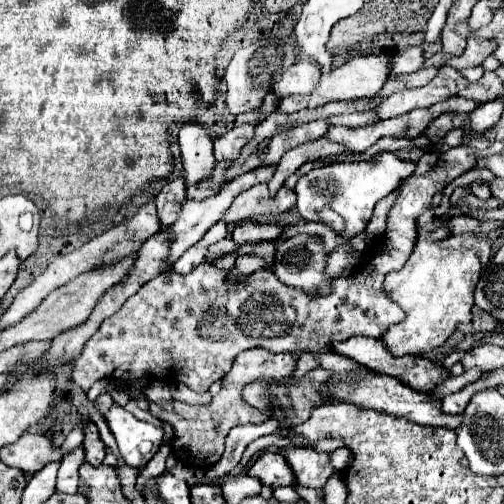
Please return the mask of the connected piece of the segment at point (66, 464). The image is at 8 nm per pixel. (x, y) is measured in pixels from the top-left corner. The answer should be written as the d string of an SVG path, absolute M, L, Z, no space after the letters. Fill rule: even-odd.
M83 443L61 459L61 467L59 467L59 475L57 475L57 493L77 493L77 485L79 485L77 469L83 461L85 461Z

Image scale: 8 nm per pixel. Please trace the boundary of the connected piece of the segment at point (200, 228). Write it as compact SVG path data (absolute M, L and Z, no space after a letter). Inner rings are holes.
M269 165L269 167L257 167L257 169L253 169L253 171L249 171L249 173L243 173L243 175L239 175L239 177L235 177L233 181L229 181L217 195L213 195L213 197L207 197L207 199L203 199L203 201L189 201L189 203L185 203L185 207L181 209L181 213L179 213L179 219L173 223L173 225L169 225L169 229L171 229L171 237L175 237L175 241L171 241L173 245L173 249L171 251L175 251L175 253L171 253L171 265L191 247L191 245L195 245L205 233L207 233L207 229L209 227L213 227L219 219L221 219L221 213L223 211L227 211L227 205L231 205L231 201L239 195L239 193L243 193L245 189L249 189L249 187L253 187L253 185L257 185L257 183L263 183L263 181L269 181L271 179L271 173L275 173L275 165Z

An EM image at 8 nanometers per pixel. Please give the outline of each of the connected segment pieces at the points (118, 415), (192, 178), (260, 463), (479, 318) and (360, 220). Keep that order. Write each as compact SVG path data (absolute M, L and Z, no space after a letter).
M113 405L111 411L105 413L105 419L117 439L123 461L129 467L143 469L161 447L163 427L139 421L119 405Z
M187 123L179 131L179 145L183 153L183 175L187 187L207 179L213 171L213 139L201 123Z
M263 453L247 471L251 477L261 479L267 487L295 487L295 475L293 469L287 465L287 459L279 453Z
M473 307L473 321L471 321L471 327L475 333L489 333L489 331L495 331L501 323L495 321L487 311L479 309L479 307Z
M387 151L377 157L371 157L367 161L355 161L355 163L333 163L327 167L317 167L303 175L297 181L295 193L297 193L297 209L305 221L321 221L319 211L329 205L329 209L337 211L345 219L343 237L353 237L361 233L373 213L373 207L377 201L393 193L401 181L413 175L417 163L409 159L401 159L399 155Z

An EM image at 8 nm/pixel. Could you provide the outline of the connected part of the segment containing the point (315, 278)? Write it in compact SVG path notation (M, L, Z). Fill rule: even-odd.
M295 235L281 243L275 251L275 275L281 283L301 289L311 297L317 295L329 295L331 293L331 279L325 275L325 263L327 263L327 253L323 249L323 241L311 235Z

